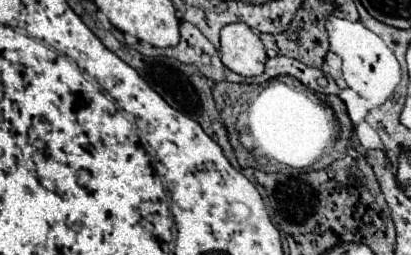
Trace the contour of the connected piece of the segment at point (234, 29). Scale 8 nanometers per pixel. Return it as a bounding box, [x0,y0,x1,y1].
[219,23,267,77]

